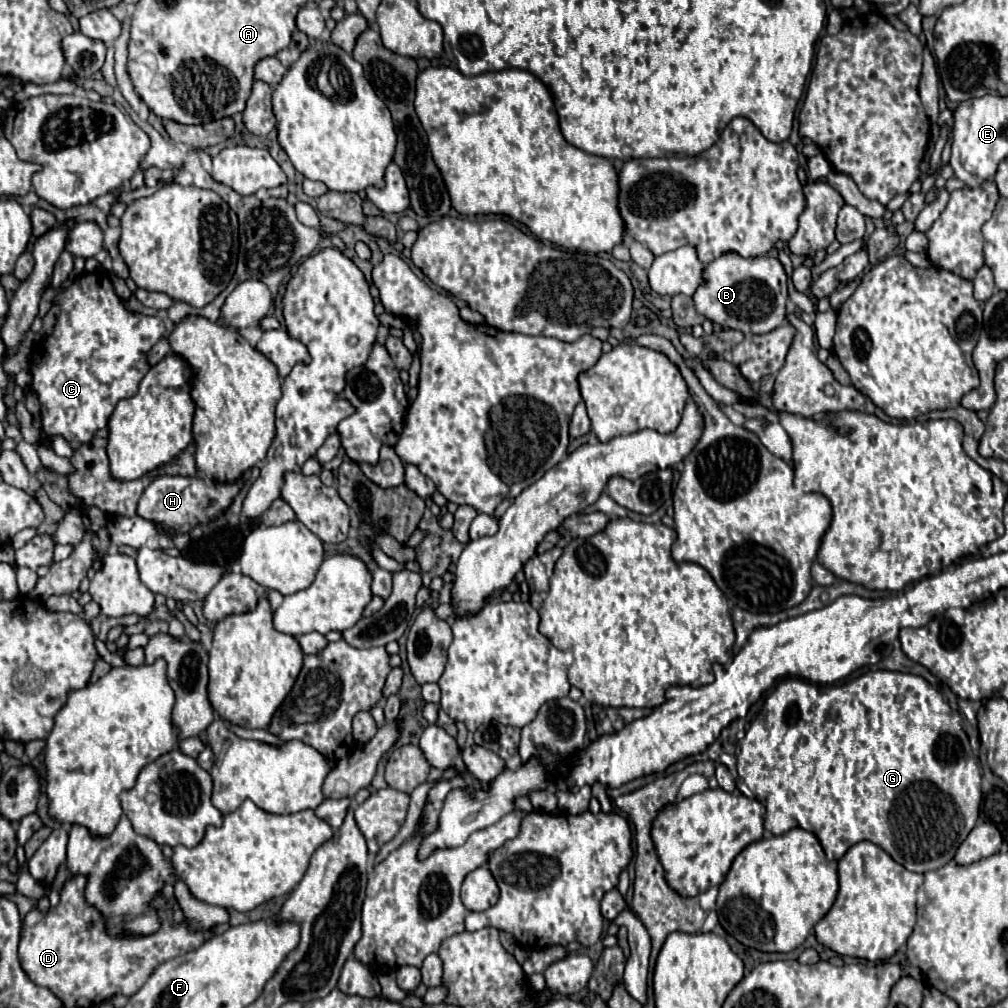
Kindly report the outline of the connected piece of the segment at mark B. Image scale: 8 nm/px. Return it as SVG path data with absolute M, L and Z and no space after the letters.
M725 252L725 256L705 266L705 284L697 288L693 300L701 316L723 328L741 330L743 334L767 334L785 318L787 276L777 258L741 258L737 252Z

